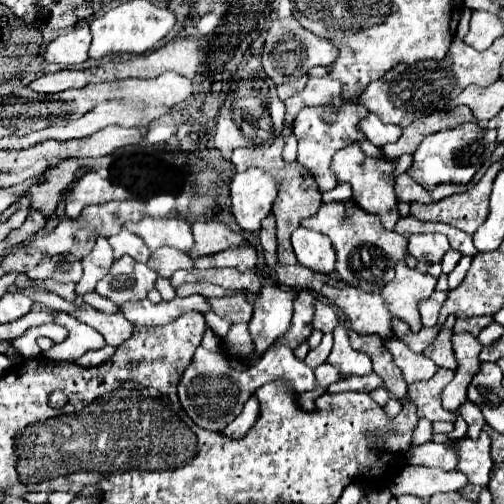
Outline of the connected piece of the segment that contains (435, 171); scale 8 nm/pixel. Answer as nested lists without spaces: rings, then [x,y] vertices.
[[[465,122],[463,126],[455,126],[451,130],[443,130],[427,136],[415,150],[413,164],[407,170],[407,174],[421,186],[433,186],[443,182],[467,184],[475,176],[475,172],[491,158],[495,146],[497,146],[495,130],[489,128],[483,130],[477,122]]]

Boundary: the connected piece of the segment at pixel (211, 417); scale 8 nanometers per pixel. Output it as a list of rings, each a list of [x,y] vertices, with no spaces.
[[[283,344],[271,346],[263,354],[263,358],[247,370],[233,368],[231,362],[221,352],[209,352],[203,346],[199,346],[179,382],[179,402],[197,426],[213,430],[213,432],[221,432],[229,422],[233,422],[241,414],[243,404],[253,396],[255,388],[279,376],[289,380],[291,390],[297,390],[299,394],[315,390],[317,386],[317,378],[313,370],[305,362],[297,360],[289,346],[283,346]]]

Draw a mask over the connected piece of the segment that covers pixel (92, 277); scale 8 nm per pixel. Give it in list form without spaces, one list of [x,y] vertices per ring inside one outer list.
[[[99,238],[93,252],[85,256],[83,260],[83,278],[77,282],[77,296],[85,296],[95,290],[97,282],[107,276],[107,270],[113,264],[113,250],[107,242],[107,238]]]

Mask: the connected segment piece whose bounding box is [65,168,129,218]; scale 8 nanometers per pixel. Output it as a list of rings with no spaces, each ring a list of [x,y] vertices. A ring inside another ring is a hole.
[[[101,168],[97,171],[87,172],[81,180],[73,184],[67,192],[67,218],[77,218],[81,210],[89,204],[103,204],[103,202],[124,201],[129,197],[129,191],[109,178],[109,171]]]

